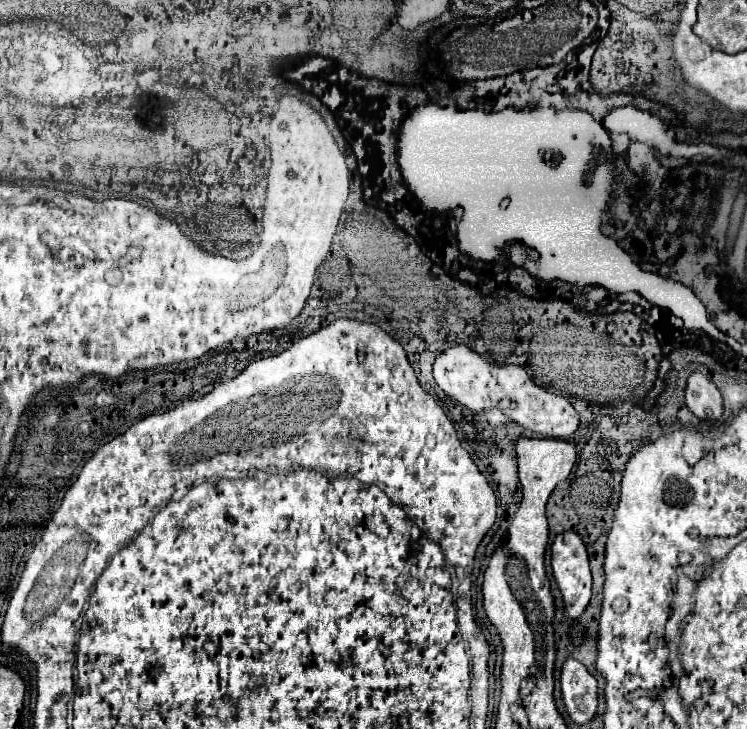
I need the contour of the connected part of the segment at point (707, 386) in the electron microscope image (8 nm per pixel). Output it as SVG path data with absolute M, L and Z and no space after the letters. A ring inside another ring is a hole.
M694 372L688 380L686 406L700 420L718 420L722 416L722 396L718 388L700 372Z

